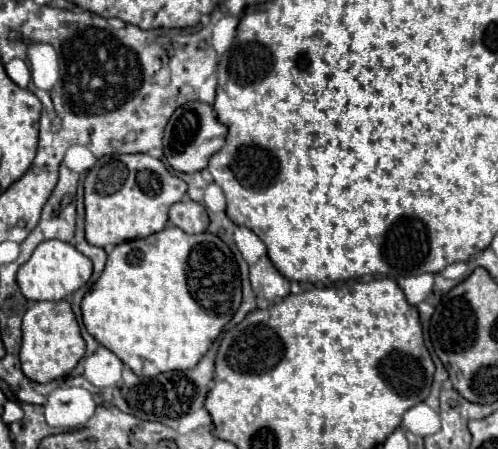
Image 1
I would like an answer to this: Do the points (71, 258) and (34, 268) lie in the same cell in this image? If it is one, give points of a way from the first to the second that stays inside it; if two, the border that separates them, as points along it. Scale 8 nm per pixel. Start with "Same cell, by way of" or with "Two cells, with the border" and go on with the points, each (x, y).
Same cell, by way of (51, 276)

